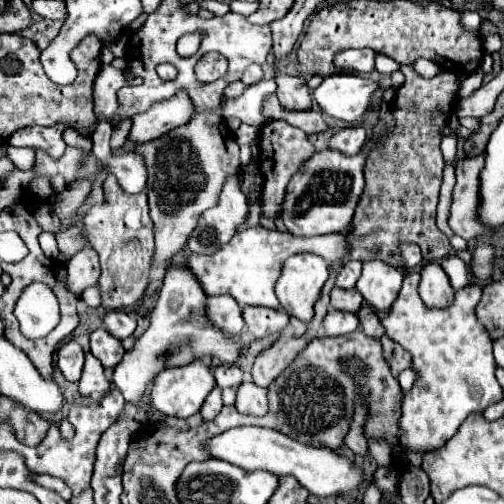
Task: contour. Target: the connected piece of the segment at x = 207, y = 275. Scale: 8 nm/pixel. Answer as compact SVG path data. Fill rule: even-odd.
M262 226L246 228L238 232L230 244L226 244L222 250L218 250L212 256L202 254L190 254L186 258L186 268L196 276L196 280L202 284L202 290L206 294L226 294L234 296L240 306L266 306L266 308L280 308L280 302L274 294L274 284L282 272L282 264L288 256L298 252L312 252L322 256L328 264L340 262L346 252L346 236L344 234L326 234L326 236L314 236L314 238L296 238L290 236L290 232L270 232Z

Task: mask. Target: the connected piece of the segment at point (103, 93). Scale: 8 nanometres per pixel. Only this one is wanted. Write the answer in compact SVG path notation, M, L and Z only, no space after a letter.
M110 64L104 66L96 78L93 86L94 113L97 123L103 114L110 123L112 116L118 109L116 102L116 92L118 88L122 88L124 84L130 84L124 80L124 74L116 68L112 68Z

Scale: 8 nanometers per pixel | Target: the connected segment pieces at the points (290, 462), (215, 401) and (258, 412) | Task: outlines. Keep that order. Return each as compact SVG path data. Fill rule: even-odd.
M260 426L230 428L218 436L212 436L206 442L206 450L210 452L212 458L226 460L234 466L246 468L248 472L266 470L276 476L292 474L310 494L314 494L318 498L352 494L362 482L362 470L356 468L348 458L344 458L328 448L312 448L308 444L296 442L272 428L260 428Z
M214 388L214 390L208 394L208 398L204 400L200 414L202 414L202 418L208 422L208 420L214 420L214 418L220 414L220 410L222 410L220 390L218 390L218 388Z
M242 382L236 388L236 408L240 414L252 414L252 416L264 416L268 412L268 398L266 388L258 388L252 382Z

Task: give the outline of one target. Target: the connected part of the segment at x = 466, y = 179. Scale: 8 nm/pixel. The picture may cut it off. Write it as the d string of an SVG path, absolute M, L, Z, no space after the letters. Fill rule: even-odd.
M474 156L456 162L456 186L454 186L448 226L456 236L462 236L468 242L486 234L486 230L476 222L478 184L480 184L478 176L482 164L484 164L484 156Z

